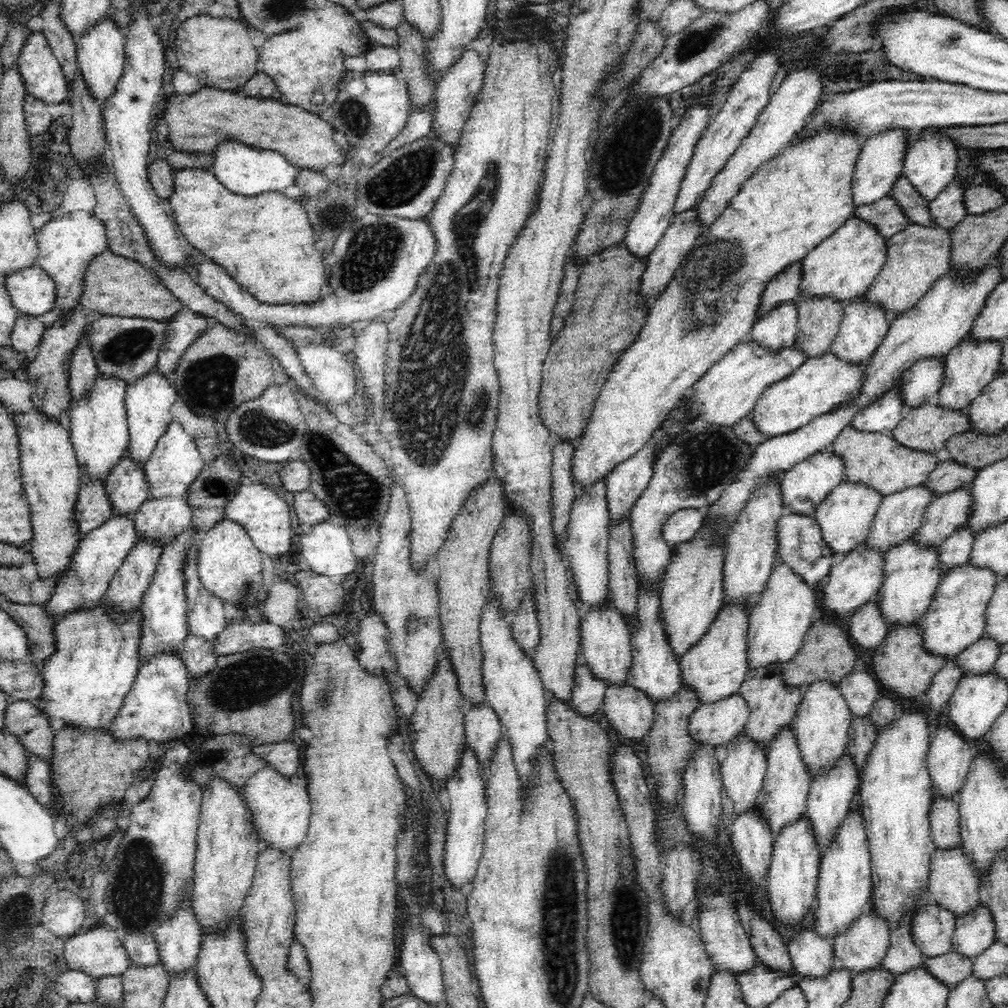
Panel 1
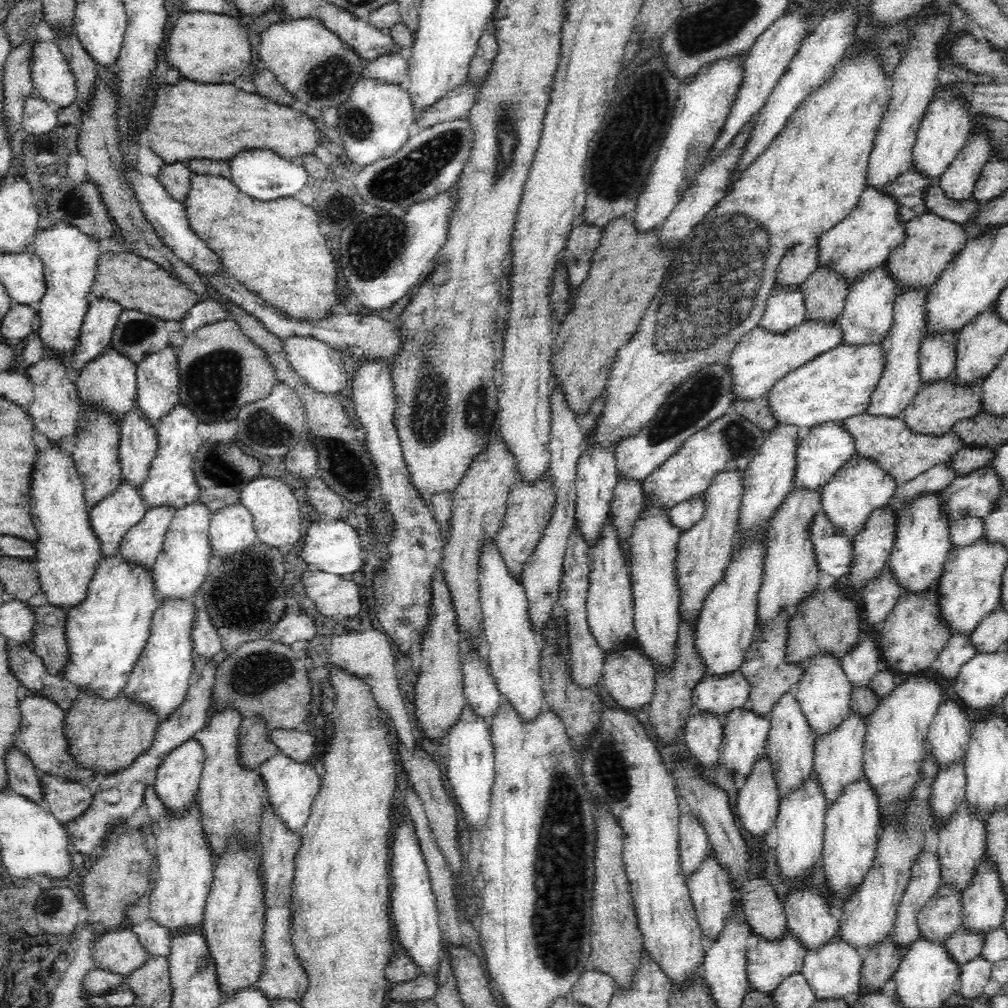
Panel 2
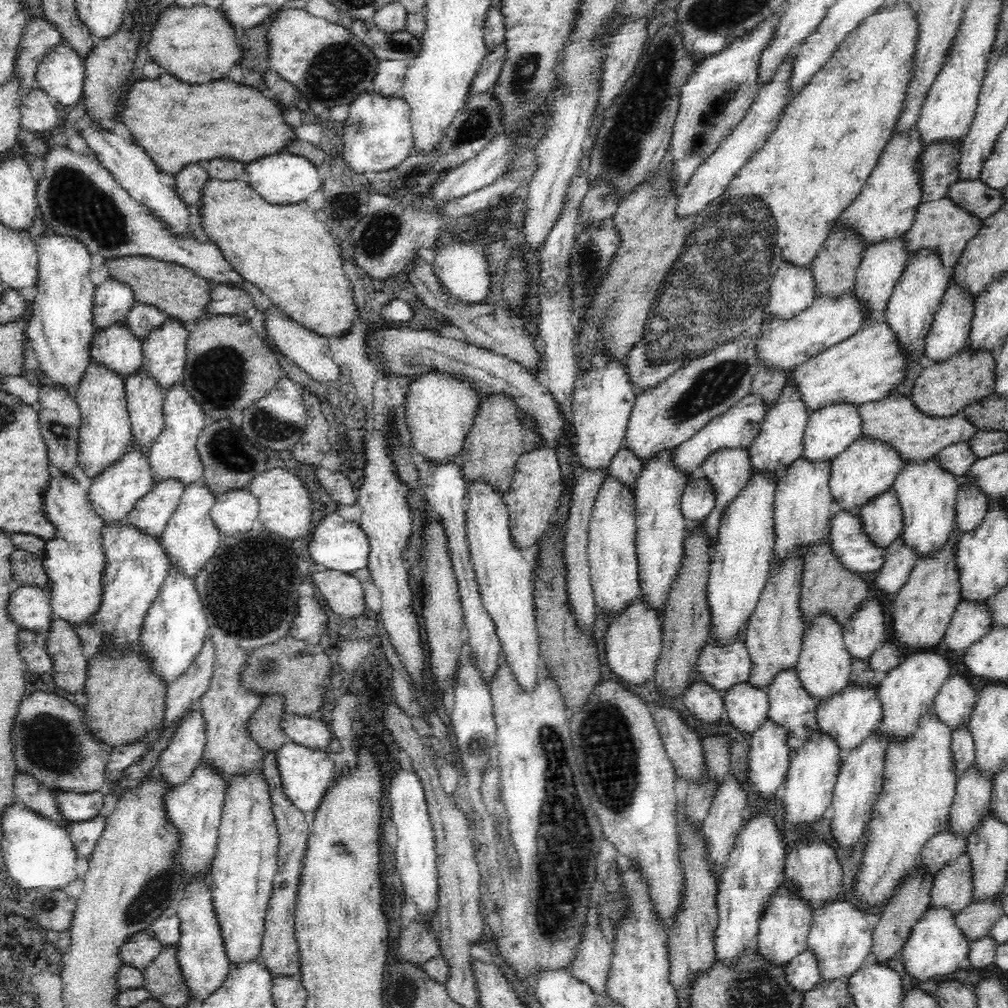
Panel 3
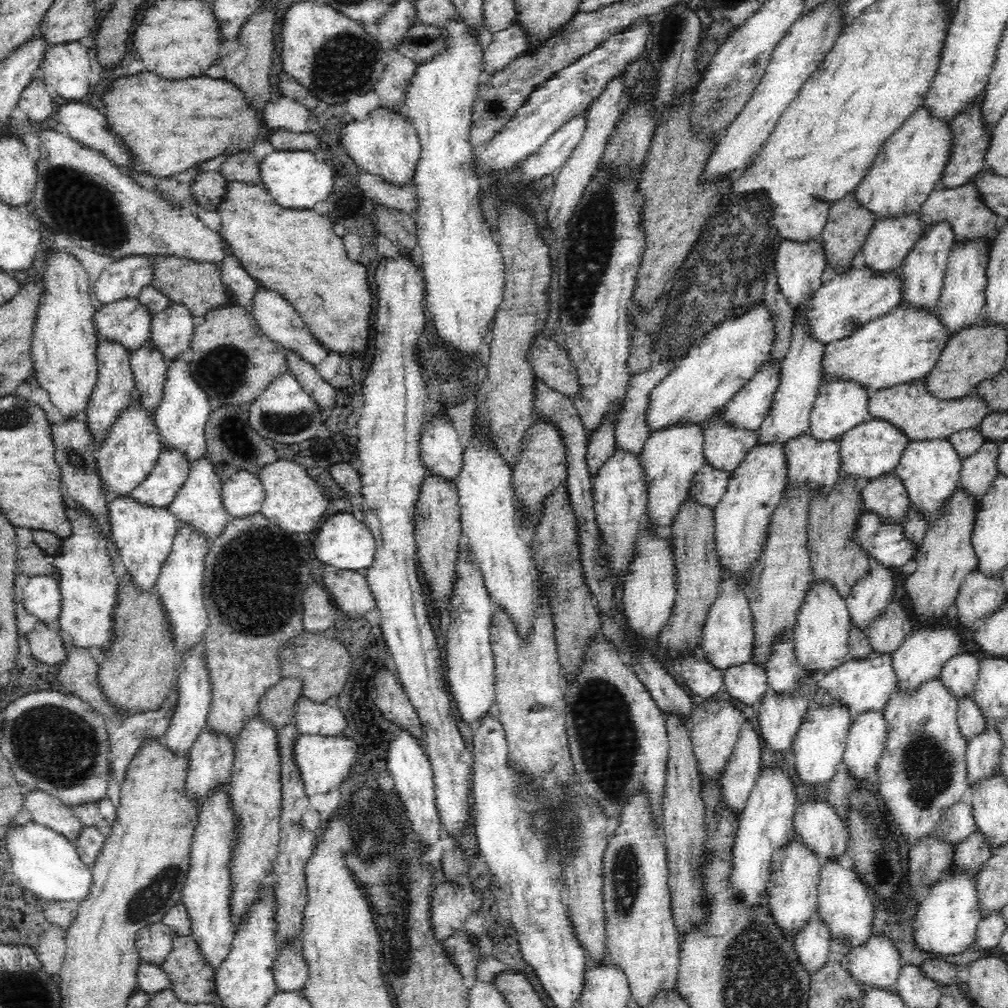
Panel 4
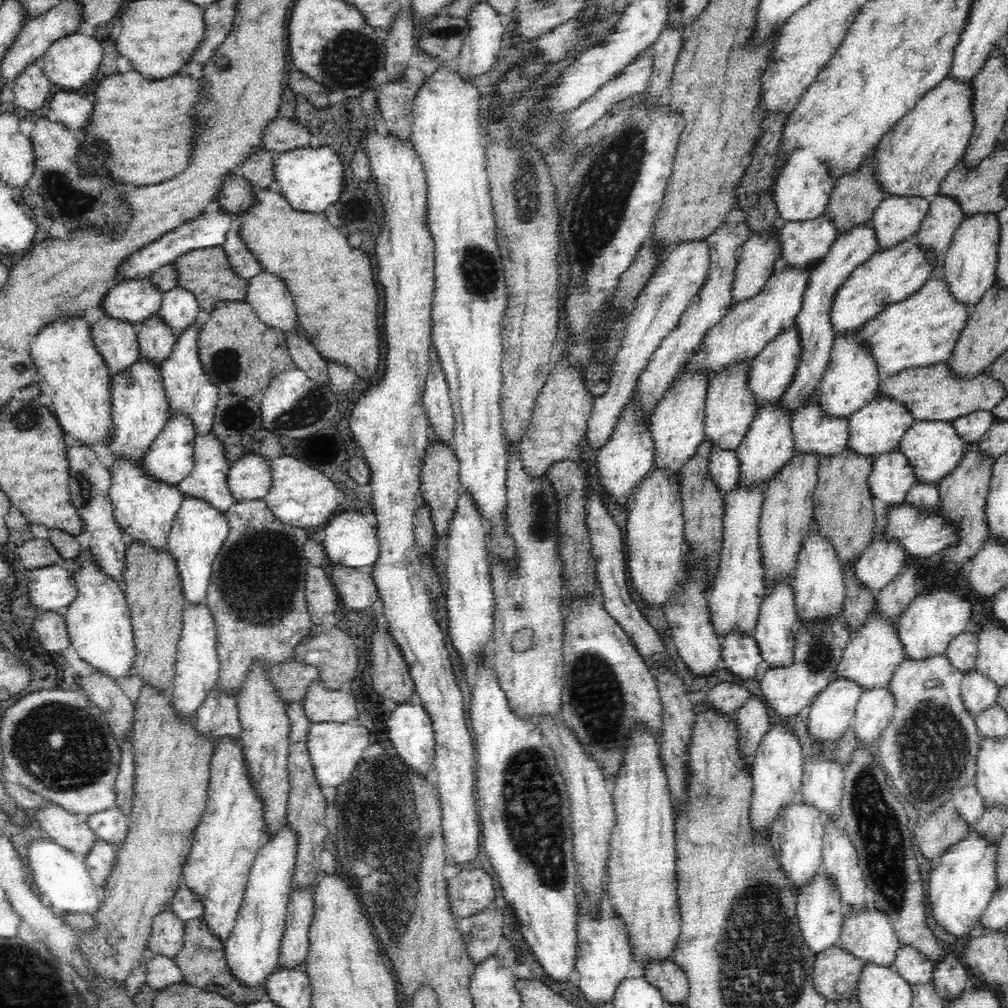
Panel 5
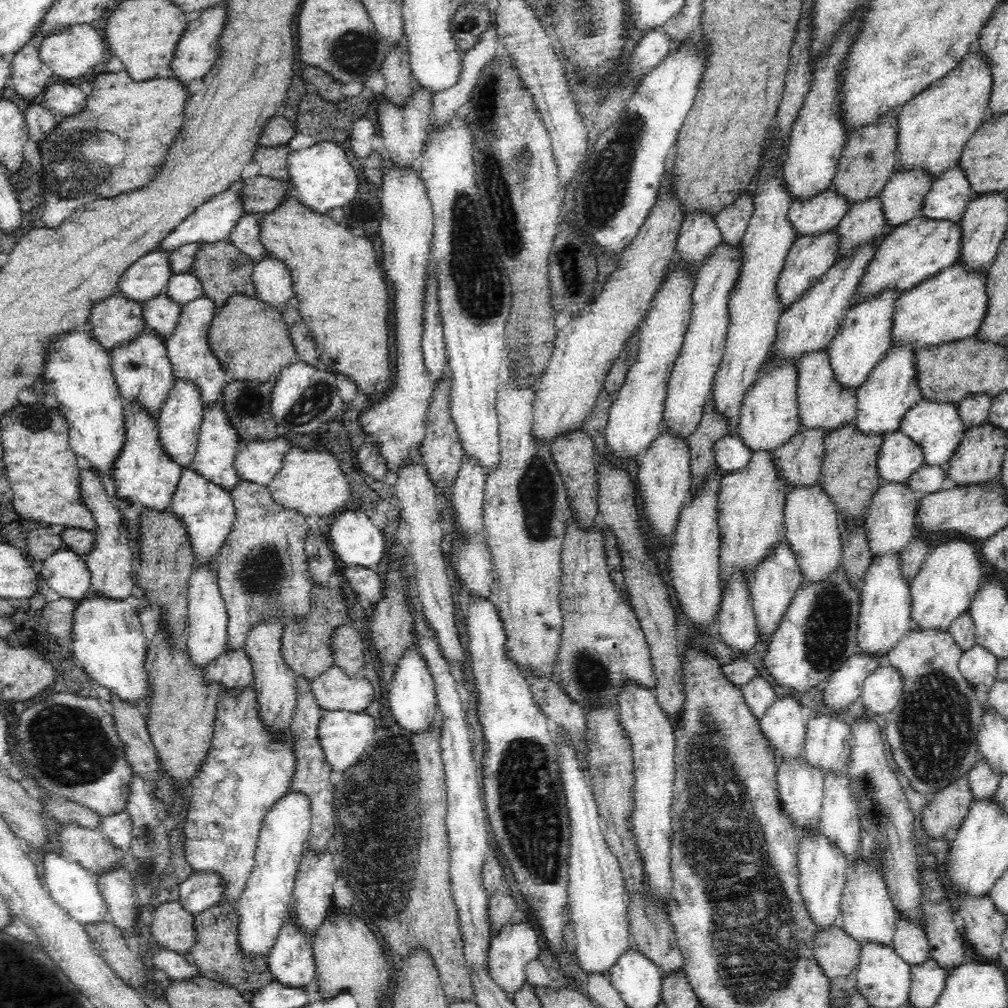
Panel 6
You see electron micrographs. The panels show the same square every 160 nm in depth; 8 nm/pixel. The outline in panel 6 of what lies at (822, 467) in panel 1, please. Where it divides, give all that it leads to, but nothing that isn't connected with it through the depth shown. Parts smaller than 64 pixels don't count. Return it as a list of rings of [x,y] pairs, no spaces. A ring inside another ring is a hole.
[[[886,287],[860,299],[846,312],[838,334],[829,343],[832,369],[844,387],[858,390],[873,366],[888,352],[893,338],[895,307],[902,294],[896,287]]]

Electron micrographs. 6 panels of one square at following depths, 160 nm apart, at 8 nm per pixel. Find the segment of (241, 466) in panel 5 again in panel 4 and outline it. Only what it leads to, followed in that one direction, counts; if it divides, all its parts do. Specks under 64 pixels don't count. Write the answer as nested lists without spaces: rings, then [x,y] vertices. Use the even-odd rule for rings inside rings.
[[[240,469],[224,478],[222,501],[231,517],[245,517],[260,511],[265,494],[259,471]]]

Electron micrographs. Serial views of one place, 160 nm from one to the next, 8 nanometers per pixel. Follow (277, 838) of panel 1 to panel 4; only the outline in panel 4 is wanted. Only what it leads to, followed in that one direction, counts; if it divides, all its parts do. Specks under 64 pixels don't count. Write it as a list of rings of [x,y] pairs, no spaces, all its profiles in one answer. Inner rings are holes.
[[[350,730],[333,735],[300,733],[296,738],[295,756],[297,766],[303,773],[305,794],[310,798],[338,788],[356,761],[356,756],[359,756],[358,750],[360,746],[356,736]]]

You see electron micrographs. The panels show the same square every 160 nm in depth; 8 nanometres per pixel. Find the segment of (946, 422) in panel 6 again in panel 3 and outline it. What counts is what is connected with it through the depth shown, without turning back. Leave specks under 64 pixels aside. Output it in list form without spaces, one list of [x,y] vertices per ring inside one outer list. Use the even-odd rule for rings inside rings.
[[[932,455],[923,461],[906,461],[896,475],[892,489],[904,513],[901,535],[906,539],[906,543],[915,547],[920,558],[944,546],[944,541],[953,530],[956,520],[957,492],[960,485],[960,478],[951,470],[944,469],[938,455]]]

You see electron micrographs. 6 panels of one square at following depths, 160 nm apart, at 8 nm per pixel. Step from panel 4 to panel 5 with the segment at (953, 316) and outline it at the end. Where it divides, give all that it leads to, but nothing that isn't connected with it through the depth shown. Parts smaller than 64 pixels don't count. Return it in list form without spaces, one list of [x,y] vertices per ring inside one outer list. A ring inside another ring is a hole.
[[[972,213],[962,219],[960,226],[955,230],[948,250],[945,252],[942,268],[955,298],[968,303],[971,307],[980,302],[985,290],[996,283],[999,246],[1000,221],[998,213]]]

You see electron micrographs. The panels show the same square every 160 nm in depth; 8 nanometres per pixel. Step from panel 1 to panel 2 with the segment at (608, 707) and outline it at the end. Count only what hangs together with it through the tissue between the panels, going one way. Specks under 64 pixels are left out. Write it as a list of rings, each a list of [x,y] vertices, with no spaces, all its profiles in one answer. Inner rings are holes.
[[[635,637],[617,643],[604,653],[602,686],[618,705],[630,710],[647,709],[655,687],[656,668],[644,647],[636,643]]]

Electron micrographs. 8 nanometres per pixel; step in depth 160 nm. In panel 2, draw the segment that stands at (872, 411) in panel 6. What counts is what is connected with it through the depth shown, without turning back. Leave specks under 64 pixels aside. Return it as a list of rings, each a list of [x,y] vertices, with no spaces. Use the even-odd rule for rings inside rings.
[[[855,453],[821,488],[822,510],[840,533],[854,538],[863,529],[868,515],[888,503],[899,485],[894,475],[888,473],[874,457]]]

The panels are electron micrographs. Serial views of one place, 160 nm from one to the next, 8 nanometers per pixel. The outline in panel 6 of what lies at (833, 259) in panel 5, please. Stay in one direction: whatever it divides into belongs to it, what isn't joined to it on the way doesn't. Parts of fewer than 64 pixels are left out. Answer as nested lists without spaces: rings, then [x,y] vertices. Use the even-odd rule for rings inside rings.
[[[881,193],[850,203],[848,212],[838,224],[840,258],[857,244],[871,241],[881,233],[886,223]]]

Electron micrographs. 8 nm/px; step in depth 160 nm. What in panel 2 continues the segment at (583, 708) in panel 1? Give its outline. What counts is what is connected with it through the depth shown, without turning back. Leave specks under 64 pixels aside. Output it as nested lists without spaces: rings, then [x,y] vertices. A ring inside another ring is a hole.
[[[574,521],[572,532],[568,537],[563,563],[559,599],[554,604],[551,613],[565,618],[567,625],[568,655],[571,658],[572,677],[582,686],[591,687],[602,684],[604,650],[598,645],[598,639],[588,625],[587,594],[589,574],[591,571],[588,541],[582,534],[580,525]]]

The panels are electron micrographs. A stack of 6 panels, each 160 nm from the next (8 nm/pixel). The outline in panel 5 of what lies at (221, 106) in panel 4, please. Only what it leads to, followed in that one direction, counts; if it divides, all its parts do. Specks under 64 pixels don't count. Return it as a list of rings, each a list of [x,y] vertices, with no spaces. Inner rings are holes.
[[[132,69],[95,81],[96,102],[88,122],[80,130],[84,136],[76,154],[78,172],[84,177],[106,176],[121,186],[143,187],[167,181],[184,170],[193,145],[192,130],[188,128],[195,126],[190,116],[200,92],[200,80],[190,76],[152,80]],[[290,117],[274,119],[265,128],[262,146],[274,152],[288,152],[310,146],[310,131]],[[100,138],[106,138],[112,154],[108,154],[108,146]]]

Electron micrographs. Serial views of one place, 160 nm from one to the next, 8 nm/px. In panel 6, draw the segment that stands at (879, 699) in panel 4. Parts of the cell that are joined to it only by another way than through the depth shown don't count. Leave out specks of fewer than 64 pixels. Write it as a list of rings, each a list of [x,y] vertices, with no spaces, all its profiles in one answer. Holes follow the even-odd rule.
[[[890,551],[888,554],[875,554],[868,563],[862,578],[861,608],[859,612],[859,650],[866,653],[880,653],[886,656],[887,652],[896,644],[897,640],[912,626],[912,591],[911,579],[903,572],[903,558],[900,551]]]

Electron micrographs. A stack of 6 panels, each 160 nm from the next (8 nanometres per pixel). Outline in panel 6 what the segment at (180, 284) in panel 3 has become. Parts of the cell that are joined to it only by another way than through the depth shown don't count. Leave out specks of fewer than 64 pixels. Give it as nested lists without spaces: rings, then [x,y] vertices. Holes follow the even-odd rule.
[[[226,238],[221,241],[204,243],[202,248],[196,252],[196,260],[194,260],[191,270],[195,272],[202,282],[203,295],[210,296],[217,307],[222,308],[228,298],[233,295],[255,296],[257,294],[256,286],[252,279],[254,266],[252,257],[242,253],[234,243]]]

